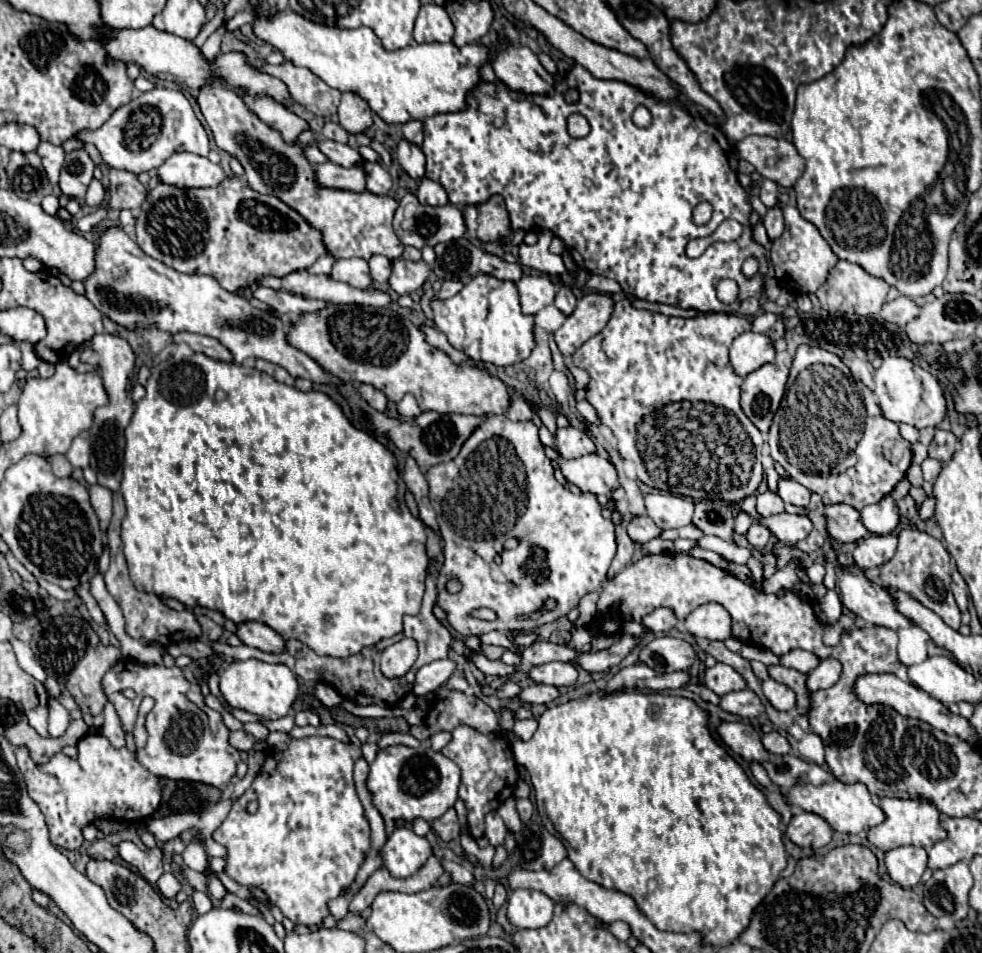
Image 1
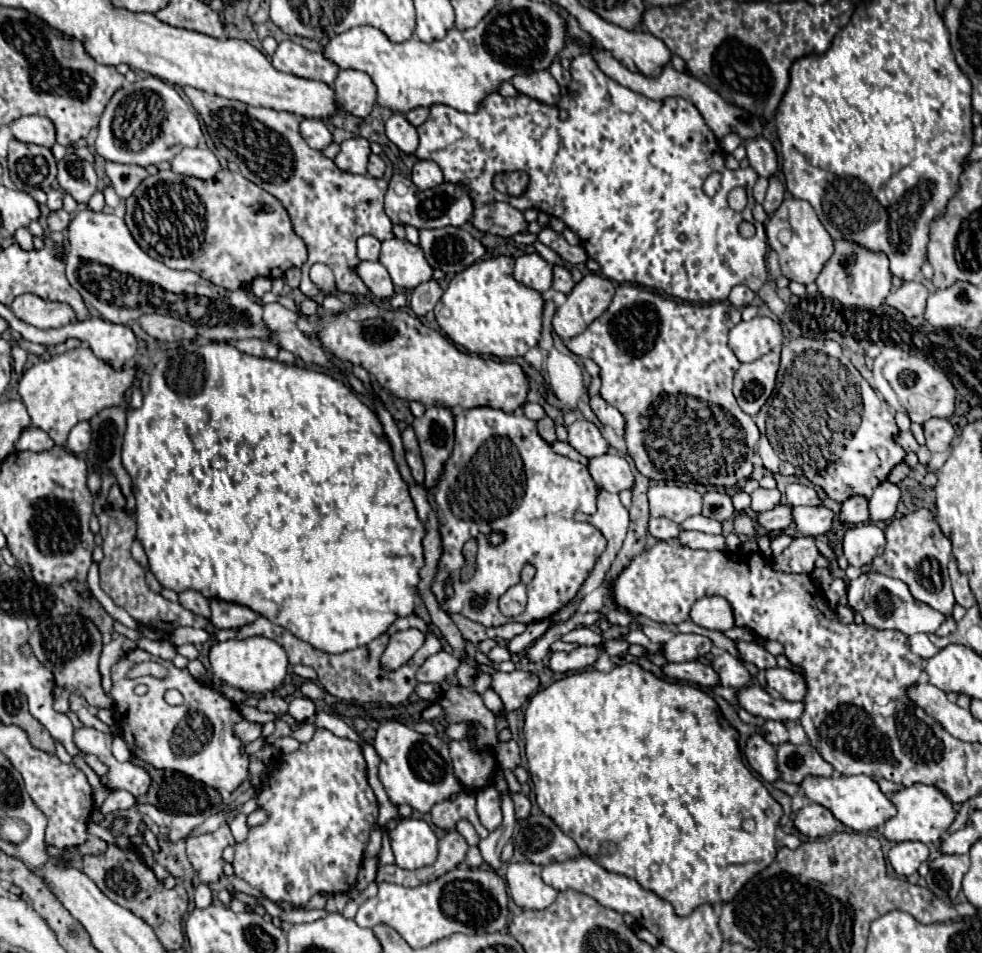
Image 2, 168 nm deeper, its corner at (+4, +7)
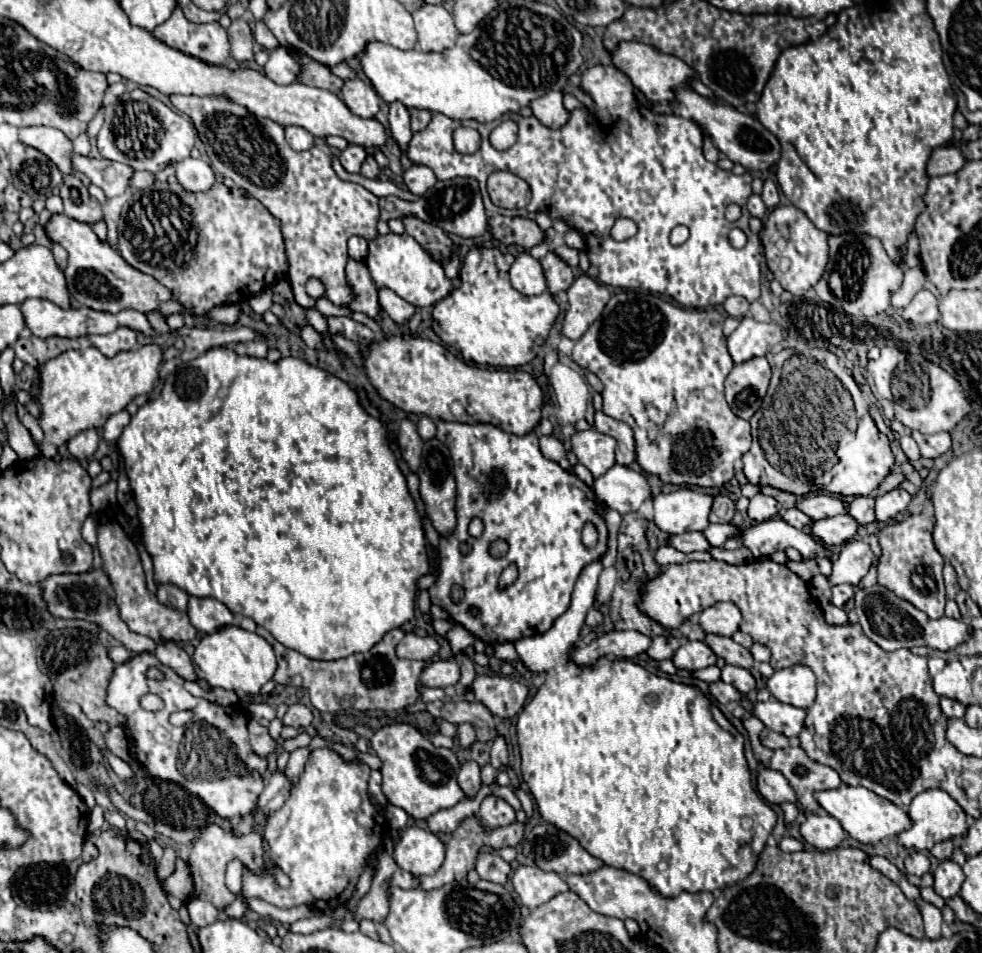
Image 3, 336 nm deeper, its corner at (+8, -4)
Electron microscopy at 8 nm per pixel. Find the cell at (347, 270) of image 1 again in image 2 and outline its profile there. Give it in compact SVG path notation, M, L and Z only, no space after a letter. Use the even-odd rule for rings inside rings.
M362 261L358 267L358 273L362 277L362 281L366 283L366 287L370 289L370 293L378 299L390 299L396 289L394 283L386 271L386 267L378 261Z

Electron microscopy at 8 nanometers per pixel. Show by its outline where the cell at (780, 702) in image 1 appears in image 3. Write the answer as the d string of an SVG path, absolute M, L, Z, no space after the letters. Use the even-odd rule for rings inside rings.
M790 666L768 678L768 690L784 704L808 708L816 700L816 676L808 666Z

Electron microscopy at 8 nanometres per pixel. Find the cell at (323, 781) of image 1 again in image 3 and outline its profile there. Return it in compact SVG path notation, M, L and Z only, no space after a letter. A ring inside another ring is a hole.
M318 748L312 750L304 774L294 782L292 792L284 806L276 812L276 816L268 818L266 824L266 840L268 840L268 860L260 872L250 872L248 868L242 870L242 894L246 898L262 898L272 900L272 904L280 908L292 908L296 904L312 904L316 908L326 906L340 906L346 904L356 888L360 874L366 868L368 856L376 852L380 840L386 836L388 826L384 818L376 812L368 796L368 778L370 768L360 762L348 762L332 748ZM274 868L284 870L290 878L290 886L282 888L274 878Z

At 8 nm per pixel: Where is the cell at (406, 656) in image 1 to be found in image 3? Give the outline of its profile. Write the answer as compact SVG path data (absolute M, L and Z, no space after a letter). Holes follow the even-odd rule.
M406 634L398 646L396 654L398 658L414 658L414 660L430 660L438 652L438 642L432 636L416 636L416 634Z

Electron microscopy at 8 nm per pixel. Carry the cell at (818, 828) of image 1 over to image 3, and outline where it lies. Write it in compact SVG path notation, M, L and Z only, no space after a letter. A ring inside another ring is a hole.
M810 814L800 824L802 838L818 850L836 848L844 840L844 830L830 814Z

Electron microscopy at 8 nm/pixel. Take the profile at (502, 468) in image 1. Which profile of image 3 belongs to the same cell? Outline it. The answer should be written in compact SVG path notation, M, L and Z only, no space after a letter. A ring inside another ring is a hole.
M434 420L436 438L450 448L454 462L454 478L456 478L456 528L450 536L440 536L440 576L436 584L428 590L432 604L448 610L454 622L464 626L470 634L484 640L486 644L498 642L516 642L524 636L536 636L546 632L562 612L570 606L570 596L576 578L582 568L594 560L600 560L606 552L608 530L604 520L596 512L596 494L588 488L576 474L566 472L556 462L542 456L538 448L538 434L532 430L524 436L508 434L492 424L462 424L462 422L444 422ZM472 518L480 518L484 524L484 532L480 538L472 538L468 534L468 524ZM592 522L598 530L598 544L594 548L586 548L582 542L584 524ZM504 538L510 546L504 558L492 558L488 554L488 546L492 540ZM462 544L470 544L472 550L464 556L460 552ZM510 564L518 568L518 580L504 590L504 594L494 594L498 578L502 570ZM460 584L464 588L464 598L454 602L450 598L450 588ZM478 606L480 616L470 616L468 608Z

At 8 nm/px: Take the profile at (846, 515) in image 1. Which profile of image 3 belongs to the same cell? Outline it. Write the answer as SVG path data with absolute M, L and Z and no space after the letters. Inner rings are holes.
M864 496L854 498L854 500L850 502L850 506L848 506L848 514L850 514L860 526L874 522L874 498L872 498L872 496L870 496L870 498L864 498Z

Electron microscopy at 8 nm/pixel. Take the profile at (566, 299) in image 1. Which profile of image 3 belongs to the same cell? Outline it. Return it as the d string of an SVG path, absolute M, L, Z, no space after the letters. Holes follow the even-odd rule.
M548 252L546 258L542 260L542 268L544 268L544 274L546 274L546 280L548 280L548 292L550 294L558 294L558 292L564 292L570 288L570 284L574 282L574 274L572 274L572 268L566 266L556 254Z

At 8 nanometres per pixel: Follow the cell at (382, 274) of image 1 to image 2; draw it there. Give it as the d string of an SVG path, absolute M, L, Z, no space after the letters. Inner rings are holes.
M362 235L358 239L358 257L362 261L376 261L380 253L380 241L372 235Z

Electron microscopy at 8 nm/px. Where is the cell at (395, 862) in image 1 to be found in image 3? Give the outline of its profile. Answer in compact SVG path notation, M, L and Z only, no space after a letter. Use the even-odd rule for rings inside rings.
M410 826L400 832L394 860L402 870L414 876L434 874L444 862L444 844L436 834Z

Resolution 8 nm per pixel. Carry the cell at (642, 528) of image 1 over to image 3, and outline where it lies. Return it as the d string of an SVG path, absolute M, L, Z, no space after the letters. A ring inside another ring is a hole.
M684 532L682 536L670 536L670 546L674 546L680 552L694 552L694 550L708 550L710 544L702 536L702 532Z

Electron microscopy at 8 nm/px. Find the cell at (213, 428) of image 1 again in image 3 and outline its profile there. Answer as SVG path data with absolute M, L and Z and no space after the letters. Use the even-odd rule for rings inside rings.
M210 348L166 376L160 396L148 400L132 416L118 446L138 506L142 540L154 562L156 584L174 584L198 598L216 598L226 604L230 612L252 618L280 644L298 650L312 660L340 660L358 652L368 652L386 632L400 628L414 618L416 580L430 572L422 522L414 500L408 494L406 478L388 446L386 428L362 408L356 392L346 382L292 356L272 364L264 358L238 356L228 348Z

